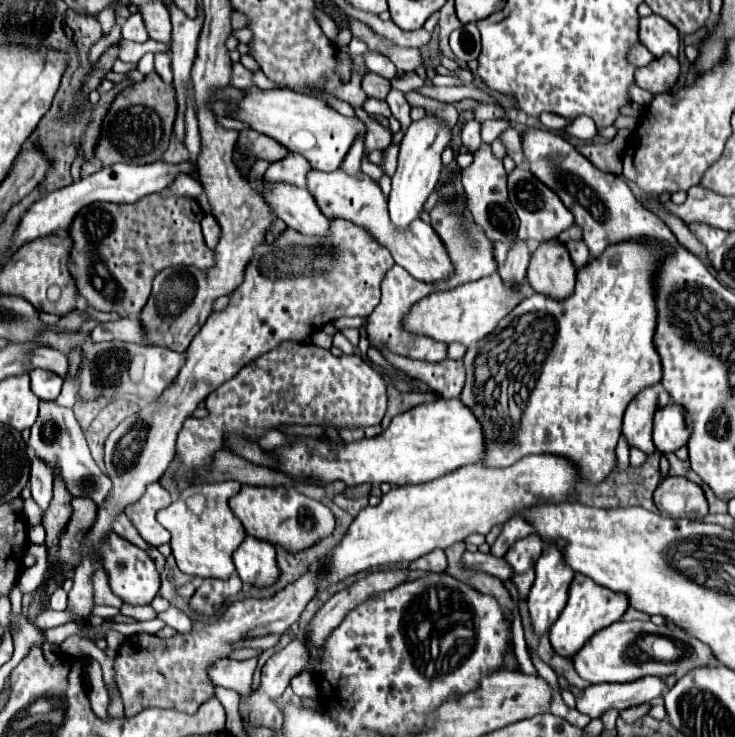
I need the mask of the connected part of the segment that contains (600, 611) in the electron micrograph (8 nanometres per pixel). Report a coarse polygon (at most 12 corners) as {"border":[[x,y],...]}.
{"border":[[576,574],[548,632],[572,658],[628,610],[626,594]]}

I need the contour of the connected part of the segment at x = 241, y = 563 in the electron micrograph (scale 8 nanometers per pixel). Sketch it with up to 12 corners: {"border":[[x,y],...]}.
{"border":[[246,536],[234,552],[240,580],[256,588],[280,578],[274,546]]}

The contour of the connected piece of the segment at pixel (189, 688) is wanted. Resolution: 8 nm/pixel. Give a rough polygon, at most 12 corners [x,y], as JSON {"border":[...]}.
{"border":[[318,566],[192,634],[134,634],[116,656],[124,718],[194,714],[206,666],[232,642],[282,634],[314,598]]}

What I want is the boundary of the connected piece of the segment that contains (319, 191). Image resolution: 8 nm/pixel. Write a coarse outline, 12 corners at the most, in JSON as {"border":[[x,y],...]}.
{"border":[[310,170],[324,216],[352,220],[424,282],[452,274],[434,228],[396,228],[364,172]]}

